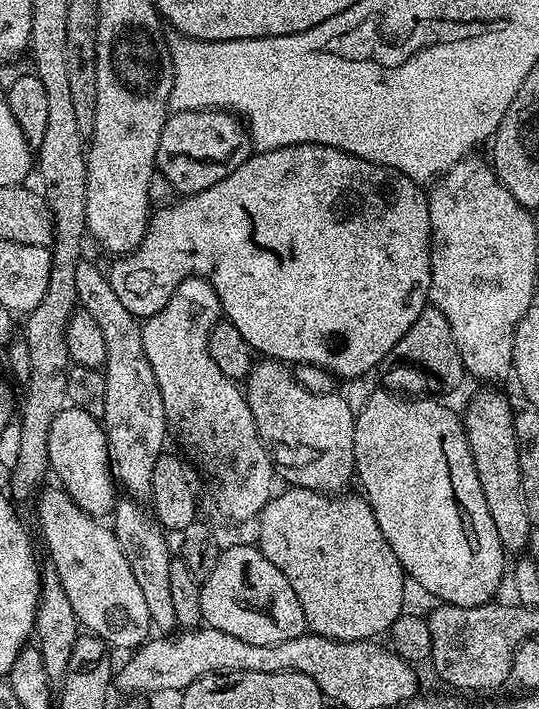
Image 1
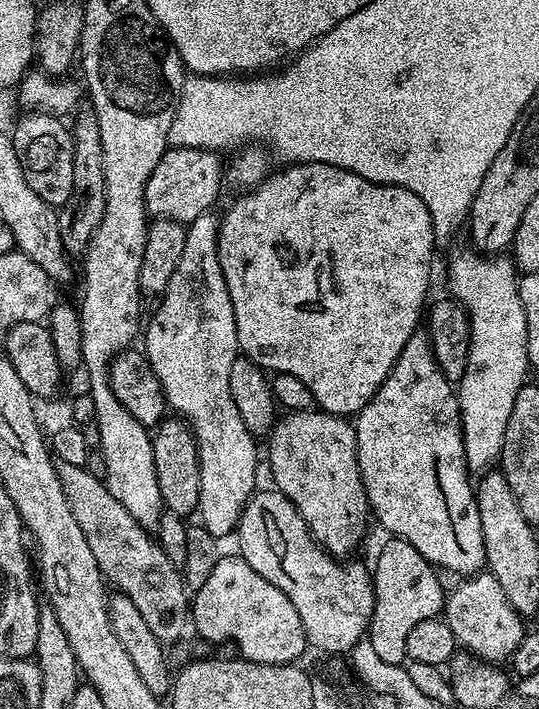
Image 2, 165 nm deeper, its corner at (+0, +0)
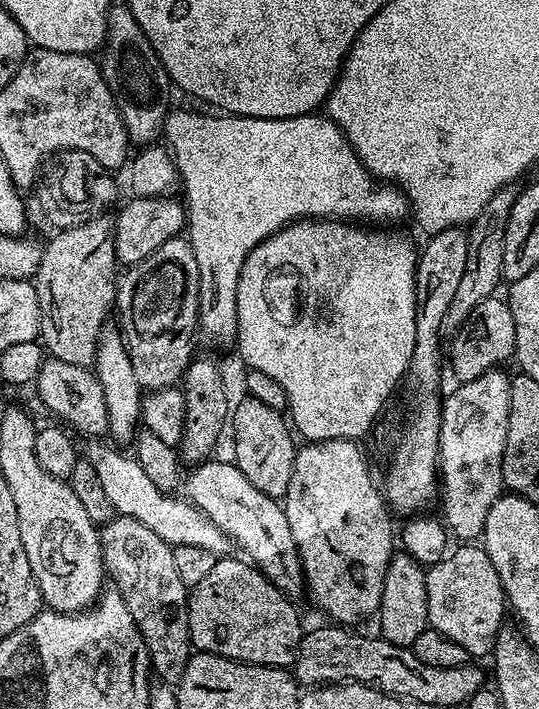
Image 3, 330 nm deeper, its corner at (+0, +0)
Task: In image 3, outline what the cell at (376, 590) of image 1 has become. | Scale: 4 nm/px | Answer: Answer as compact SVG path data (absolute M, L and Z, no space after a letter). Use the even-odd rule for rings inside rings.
M209 458L202 464L195 465L192 472L187 473L187 499L200 509L223 530L233 545L241 548L243 555L262 575L271 582L279 592L289 598L296 598L306 588L304 571L300 565L300 555L294 542L294 534L290 534L290 522L286 522L284 505L275 496L262 494L254 486L250 486L250 478L236 468L235 463L223 464L217 458Z

